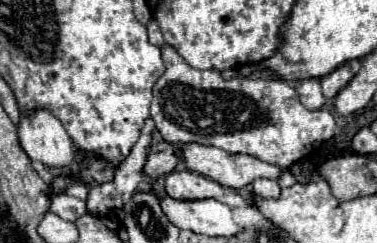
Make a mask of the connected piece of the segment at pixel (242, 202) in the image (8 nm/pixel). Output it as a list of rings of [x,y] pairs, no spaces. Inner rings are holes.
[[[181,170],[181,172],[171,172],[165,178],[165,188],[167,194],[175,200],[205,200],[205,198],[215,198],[231,208],[235,206],[251,206],[251,202],[247,198],[241,198],[237,192],[233,194],[229,188],[223,188],[221,184],[189,172],[189,170]]]

